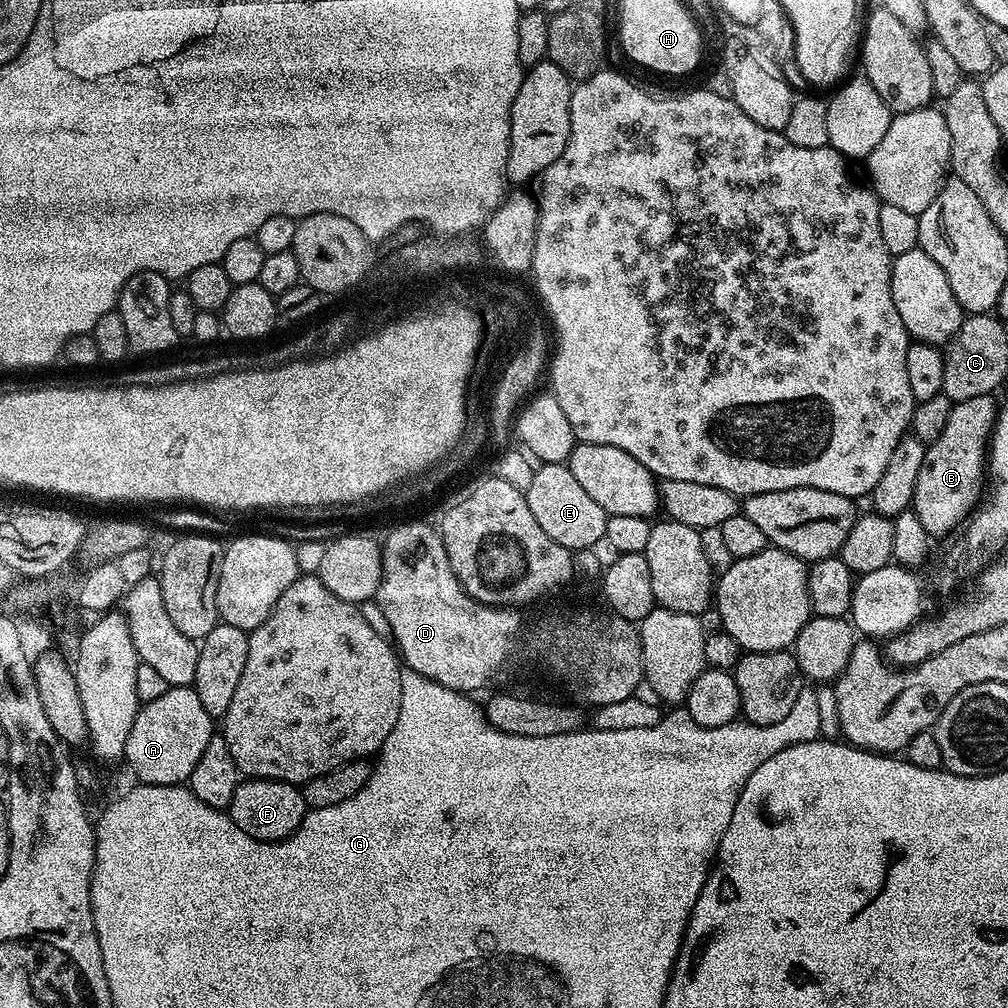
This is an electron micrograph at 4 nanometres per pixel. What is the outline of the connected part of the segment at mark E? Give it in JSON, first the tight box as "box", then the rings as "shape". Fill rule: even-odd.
{"box":[526,464,608,550],"shape":[[[540,464],[533,471],[530,486],[526,491],[530,514],[534,514],[538,526],[558,542],[558,546],[569,550],[592,550],[603,541],[606,534],[608,513],[586,494],[586,489],[578,483],[578,478],[563,464]]]}

